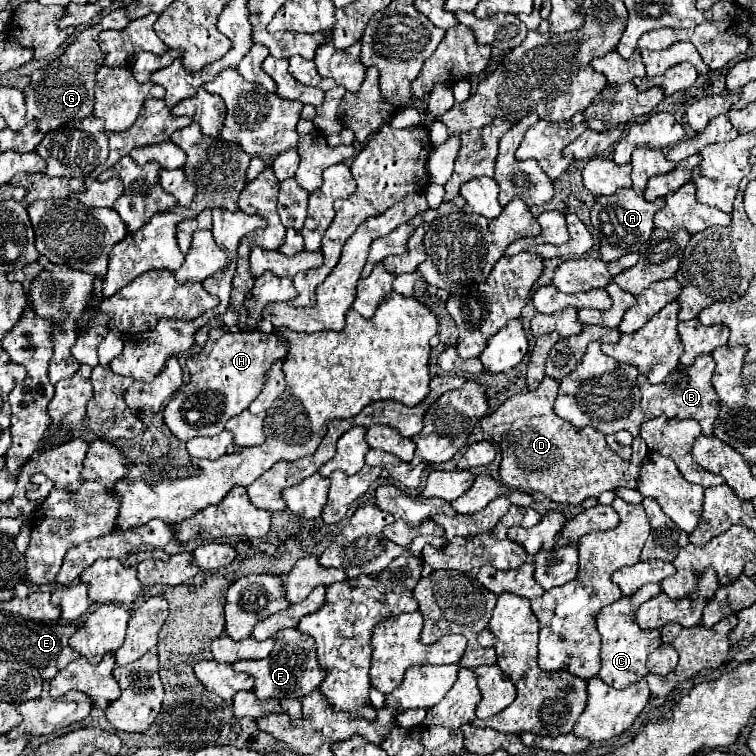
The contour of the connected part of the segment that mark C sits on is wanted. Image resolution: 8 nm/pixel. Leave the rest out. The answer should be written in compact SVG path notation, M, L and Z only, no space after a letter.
M647 583L639 591L635 591L633 595L621 597L619 601L607 605L605 609L601 609L601 613L597 613L595 623L597 623L597 631L601 635L601 653L599 653L601 671L599 671L599 677L605 679L605 683L621 689L633 681L639 681L641 677L645 677L649 673L649 669L645 667L647 655L653 653L663 641L661 641L661 633L657 629L643 631L635 621L635 613L643 601L647 601L659 593L661 593L659 583Z

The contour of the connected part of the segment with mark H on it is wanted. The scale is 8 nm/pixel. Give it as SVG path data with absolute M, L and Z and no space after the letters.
M219 327L211 329L205 347L187 359L191 379L167 403L163 411L165 425L181 441L219 435L231 417L245 411L247 405L257 399L265 387L267 371L275 361L285 359L285 355L287 345L277 335L267 335L263 331L227 333Z

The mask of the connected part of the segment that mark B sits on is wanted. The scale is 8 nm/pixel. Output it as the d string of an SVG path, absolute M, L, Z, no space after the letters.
M711 353L699 355L695 365L683 367L679 365L665 377L665 381L653 385L645 375L639 375L637 383L641 389L641 409L645 413L645 421L657 417L657 415L667 415L671 419L695 419L703 427L703 435L713 435L713 421L719 415L719 397L711 385L711 375L715 371L715 359Z

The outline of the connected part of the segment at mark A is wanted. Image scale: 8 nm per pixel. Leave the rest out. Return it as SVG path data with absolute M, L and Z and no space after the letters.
M619 189L609 197L597 197L591 209L591 225L593 233L599 239L599 253L603 261L617 261L627 253L637 253L641 245L651 237L653 231L653 215L665 207L665 199L645 201L643 195L635 193L635 189Z

